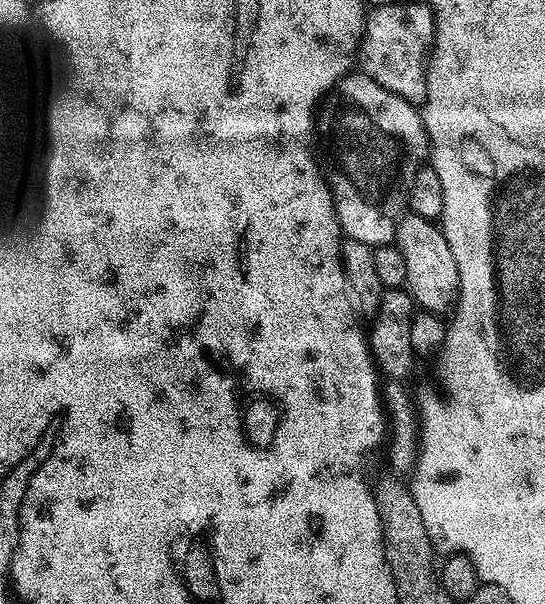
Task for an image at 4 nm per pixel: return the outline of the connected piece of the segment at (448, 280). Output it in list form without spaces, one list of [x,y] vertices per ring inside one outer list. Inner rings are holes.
[[[408,212],[400,220],[394,242],[400,256],[404,256],[406,286],[415,303],[423,311],[436,315],[441,315],[442,310],[449,311],[458,297],[458,269],[456,256],[452,256],[452,248],[448,248],[448,240],[444,240],[441,225]]]

